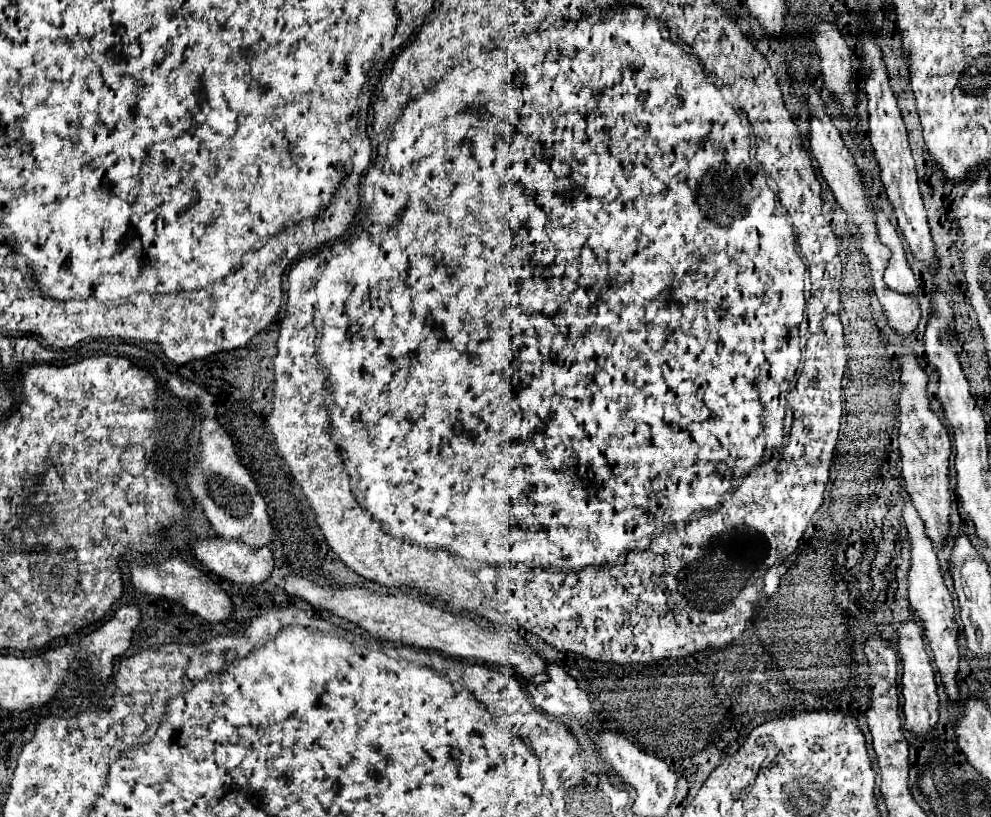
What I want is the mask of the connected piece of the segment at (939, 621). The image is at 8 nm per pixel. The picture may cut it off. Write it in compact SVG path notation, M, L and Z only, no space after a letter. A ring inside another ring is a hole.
M903 493L905 499L905 507L903 507L903 517L905 517L905 525L909 531L909 541L911 541L911 569L909 569L909 601L911 607L915 609L915 615L923 621L925 627L925 637L929 639L929 645L933 649L935 655L935 663L937 663L937 671L941 675L941 681L945 685L945 691L949 695L951 701L959 699L959 681L957 681L957 673L959 673L959 649L957 649L957 637L959 637L959 627L955 623L955 615L953 615L953 601L951 601L951 593L947 591L941 571L939 571L939 563L937 563L937 555L933 549L931 539L925 535L923 531L923 521L917 517L917 511L913 511L911 499L907 493Z

